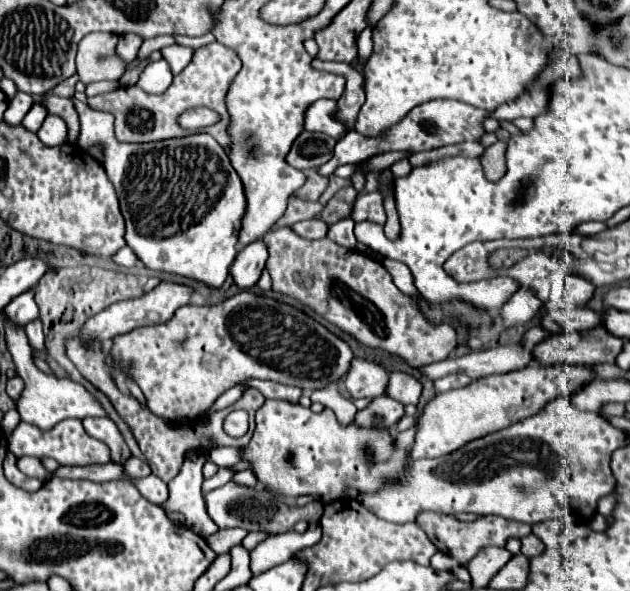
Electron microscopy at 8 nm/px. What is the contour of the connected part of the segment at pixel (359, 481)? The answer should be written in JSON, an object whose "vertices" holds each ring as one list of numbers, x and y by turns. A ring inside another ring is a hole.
{"vertices":[[269,399,255,415,255,431,247,447,241,449,241,459,251,465,259,485,273,491,277,497,299,497,299,495,315,495,321,497,323,503,337,501,343,497,343,489,353,485,361,493,377,491,383,483,395,481,405,469,405,461,409,461,405,449,393,447,393,437,389,431,377,429,357,429,353,423,343,427,337,423,331,409,323,409,321,413,313,413,299,403,275,401]]}

